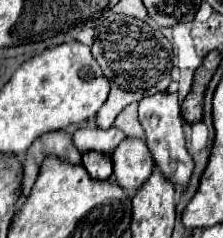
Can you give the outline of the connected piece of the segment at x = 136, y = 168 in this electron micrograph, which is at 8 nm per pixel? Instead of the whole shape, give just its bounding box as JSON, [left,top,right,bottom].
[111,138,155,190]

